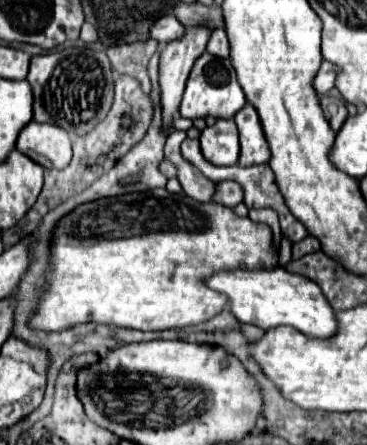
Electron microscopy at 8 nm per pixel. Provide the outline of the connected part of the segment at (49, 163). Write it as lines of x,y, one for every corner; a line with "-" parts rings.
30,121
20,131
16,149
46,169
64,169
72,159
68,131
52,123

